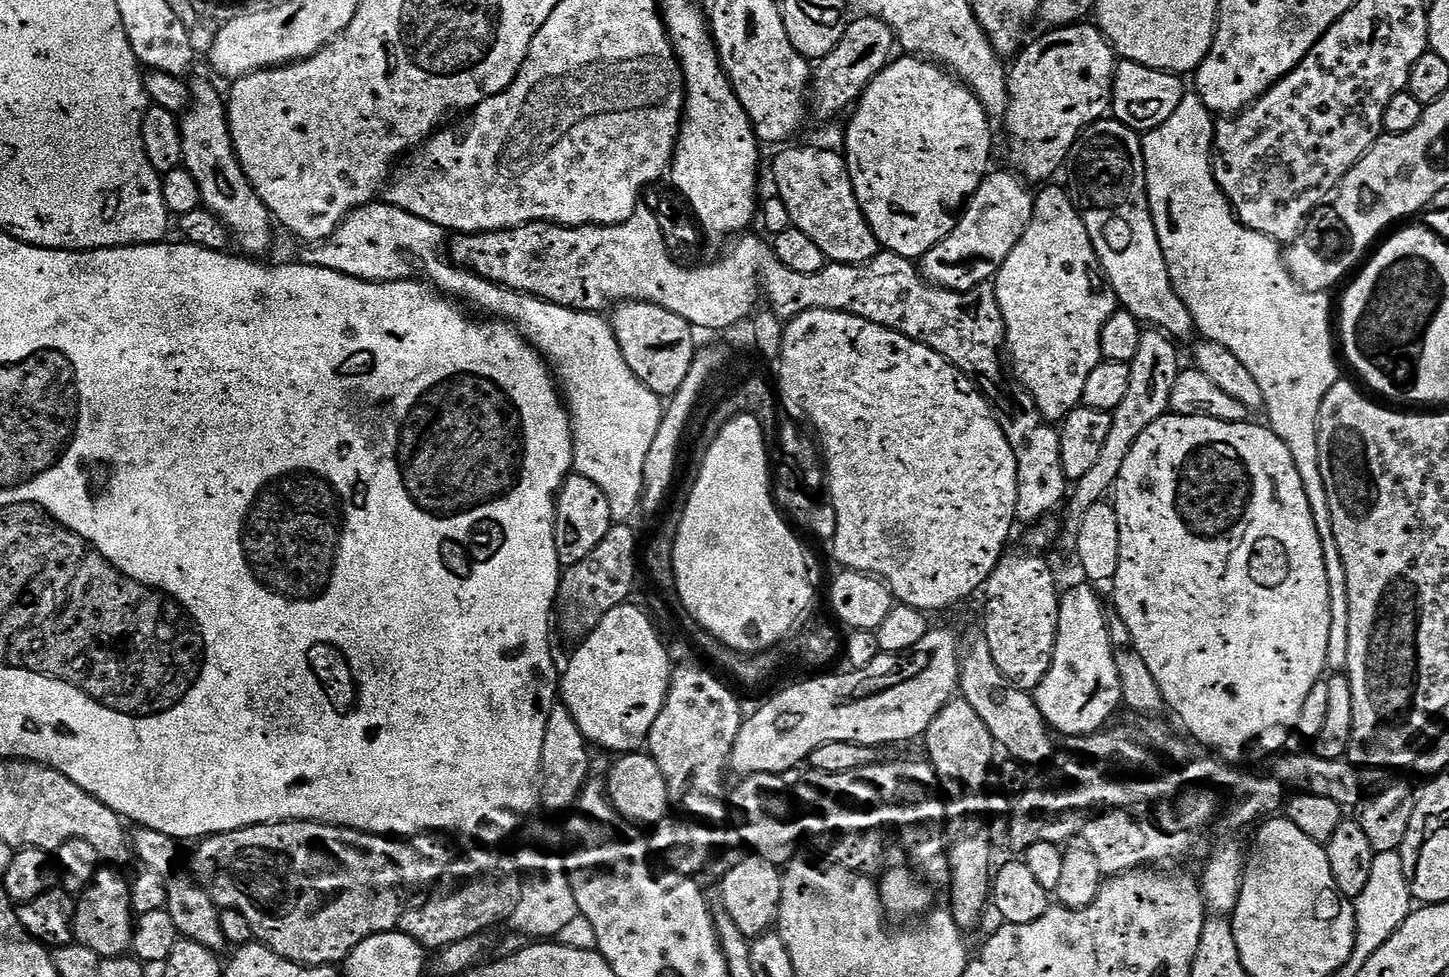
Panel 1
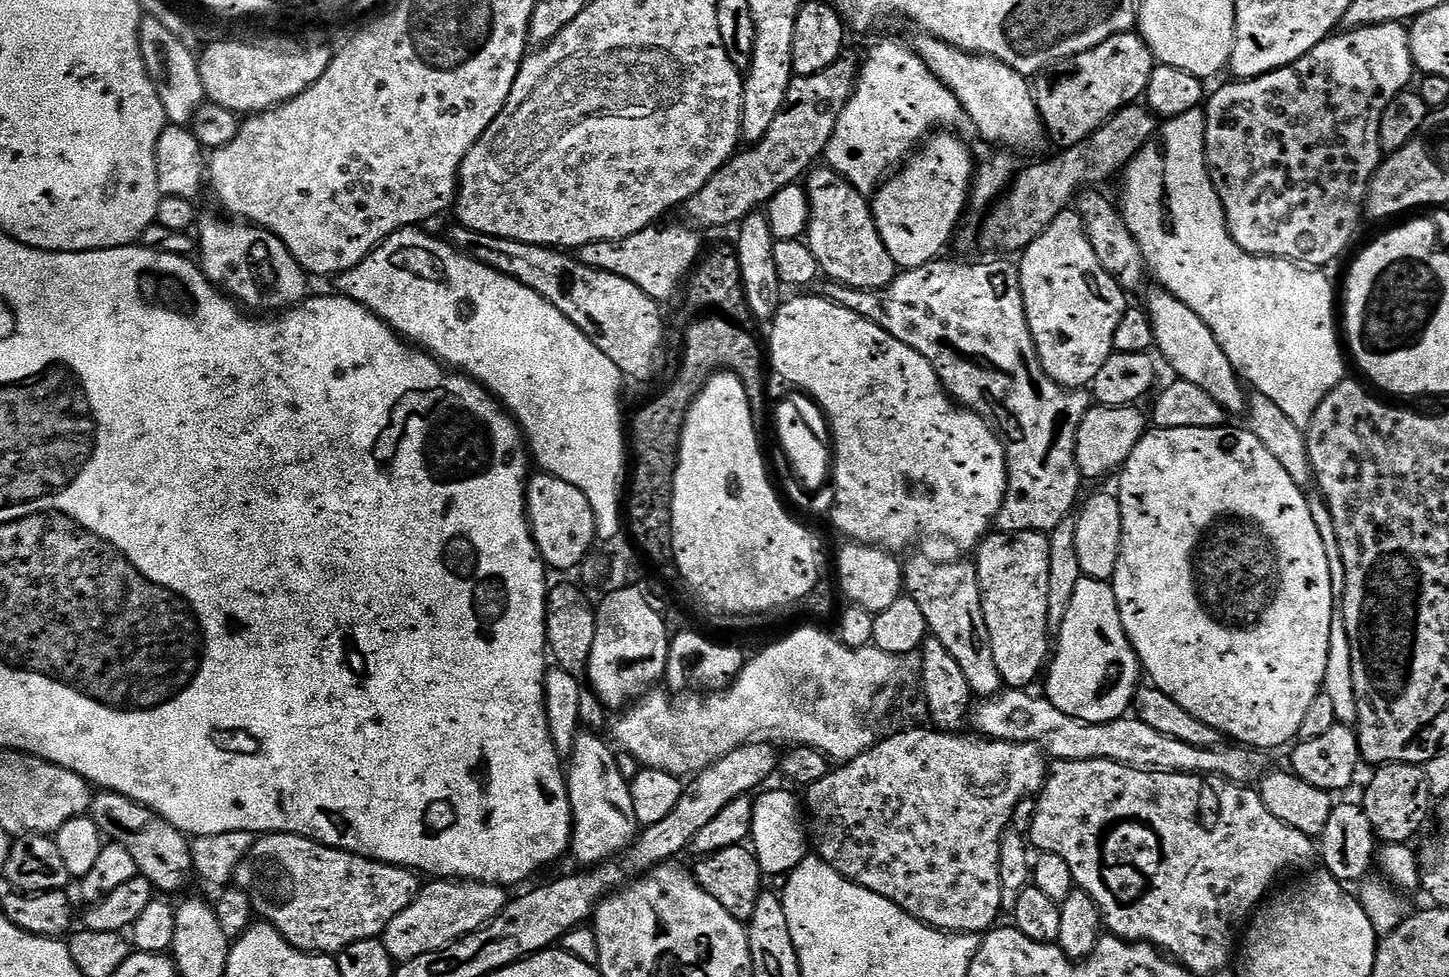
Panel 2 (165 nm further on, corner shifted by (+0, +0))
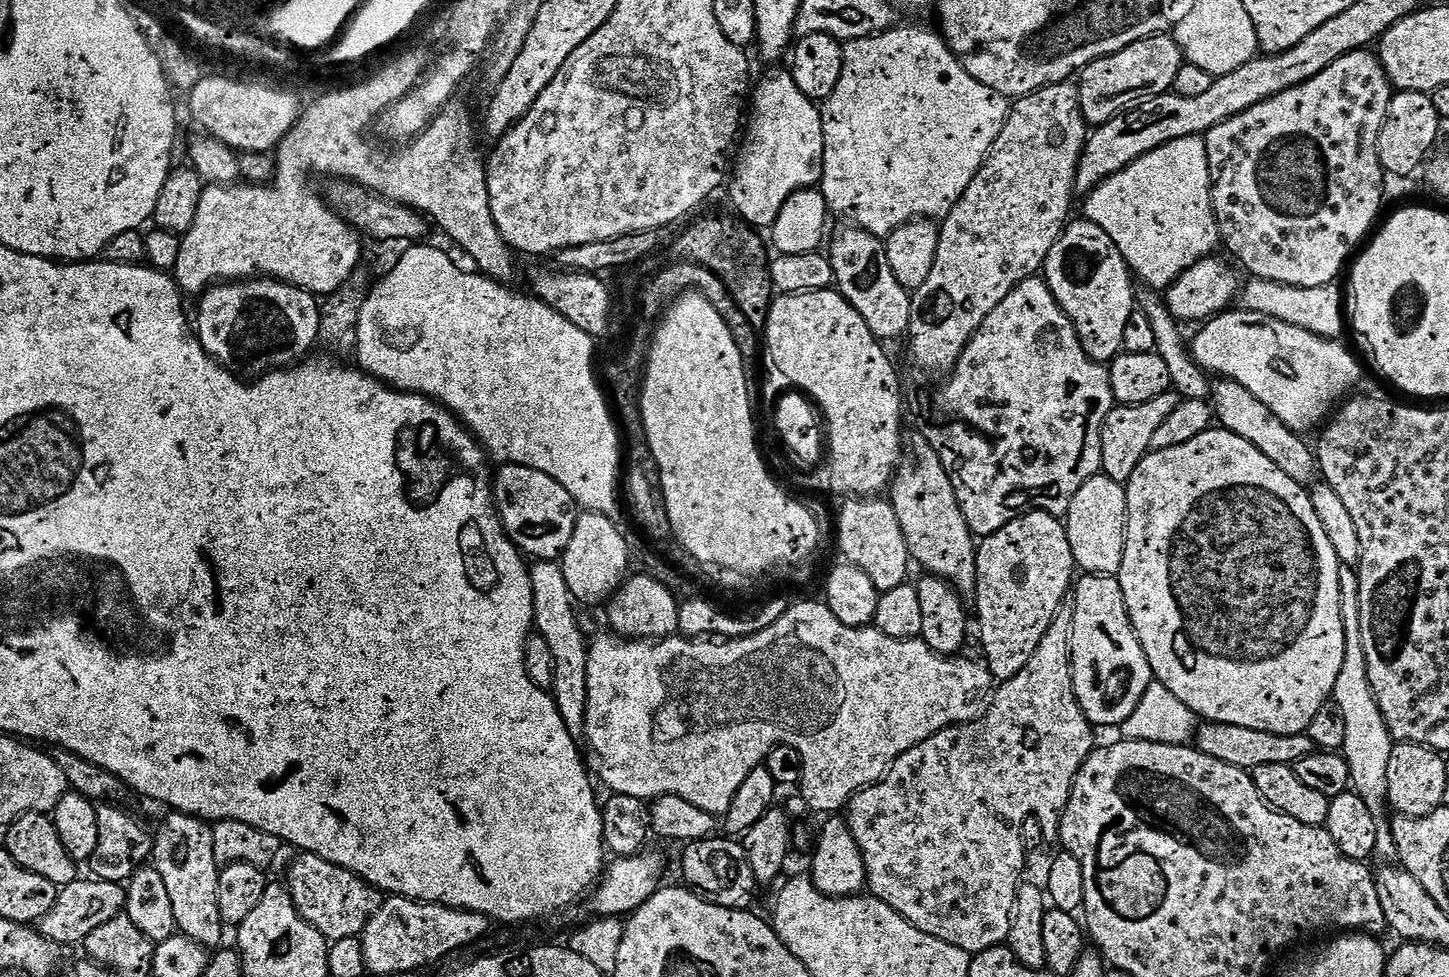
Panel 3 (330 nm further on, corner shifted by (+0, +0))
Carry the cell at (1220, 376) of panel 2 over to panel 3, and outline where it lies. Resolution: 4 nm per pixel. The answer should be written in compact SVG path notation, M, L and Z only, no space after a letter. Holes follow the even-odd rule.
M1217 379L1210 403L1219 427L1238 434L1238 438L1246 438L1246 442L1262 450L1262 454L1266 454L1266 458L1270 458L1270 462L1274 462L1278 470L1286 474L1286 478L1294 478L1294 482L1305 486L1311 485L1317 479L1318 465L1313 445L1307 444L1304 441L1307 439L1301 433L1291 432L1282 422L1282 418L1278 418L1278 414L1274 414L1270 406L1258 402L1258 398L1254 398L1254 394L1246 390L1246 386L1238 386L1238 382L1233 380Z

